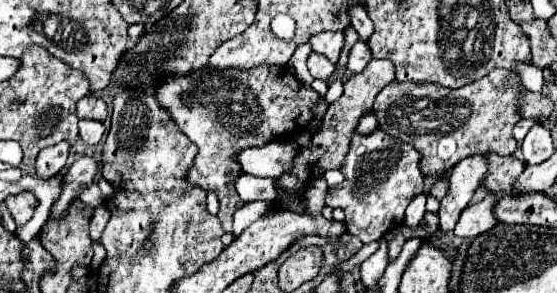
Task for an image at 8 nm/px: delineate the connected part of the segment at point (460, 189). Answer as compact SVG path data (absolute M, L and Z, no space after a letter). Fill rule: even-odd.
M475 154L469 158L463 158L457 162L449 176L449 194L441 200L439 208L439 230L441 234L447 234L453 230L455 222L459 220L459 214L463 208L471 202L473 194L479 190L479 184L487 172L487 160L485 154Z

